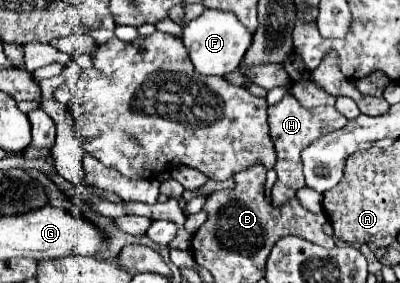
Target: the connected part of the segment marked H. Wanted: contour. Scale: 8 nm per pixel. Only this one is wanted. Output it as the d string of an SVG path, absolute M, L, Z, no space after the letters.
M284 96L278 104L270 106L268 108L268 134L270 134L270 140L274 144L274 150L276 150L276 174L278 174L278 180L272 188L272 200L276 206L280 206L282 202L288 202L290 198L296 196L296 190L304 186L304 174L302 174L302 160L300 160L300 152L310 144L314 142L316 138L328 134L328 132L334 132L334 130L340 130L342 126L346 126L346 116L340 114L336 108L332 106L318 106L318 108L304 108L294 96Z

